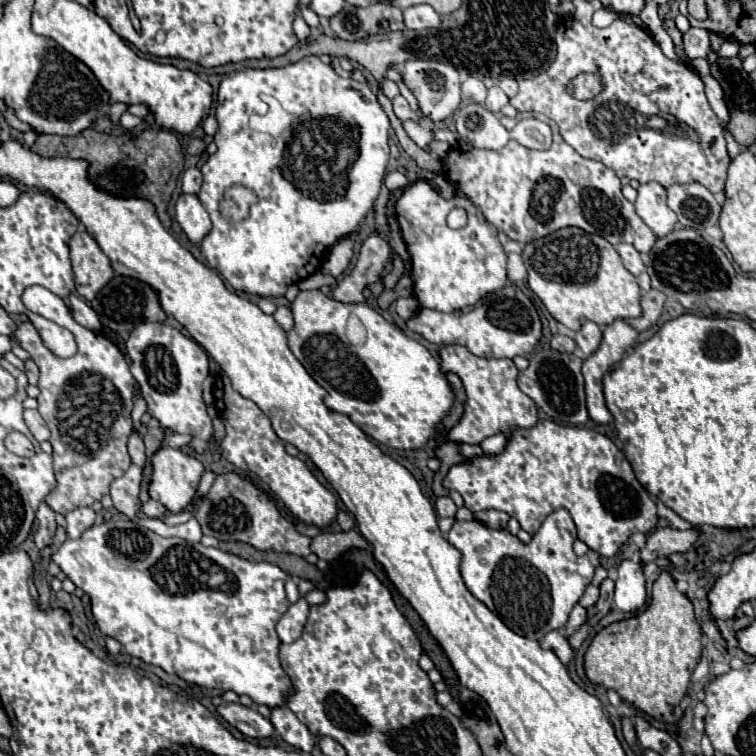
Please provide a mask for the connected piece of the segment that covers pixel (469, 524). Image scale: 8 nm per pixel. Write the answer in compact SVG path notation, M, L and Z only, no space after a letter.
M567 509L551 513L529 545L523 545L507 529L495 531L479 521L457 521L449 531L449 543L463 553L461 575L467 589L485 603L511 631L527 639L541 639L553 629L563 629L573 605L581 599L599 565L597 553L579 557L573 551L577 539Z

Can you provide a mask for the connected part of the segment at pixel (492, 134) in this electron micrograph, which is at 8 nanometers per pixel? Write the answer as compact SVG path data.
M469 103L459 109L457 133L477 149L501 149L509 139L509 131L499 123L497 115L483 105Z

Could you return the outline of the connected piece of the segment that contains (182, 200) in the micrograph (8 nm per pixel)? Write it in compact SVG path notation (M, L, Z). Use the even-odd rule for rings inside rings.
M179 195L175 205L175 219L191 243L199 243L211 229L211 219L197 195Z

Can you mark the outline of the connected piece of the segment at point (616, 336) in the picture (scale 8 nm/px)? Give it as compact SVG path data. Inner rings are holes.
M613 321L605 327L599 349L581 367L581 373L585 377L587 411L589 417L599 425L607 425L613 421L613 415L609 413L603 397L603 375L625 357L635 339L637 331L631 325L627 325L625 321Z

